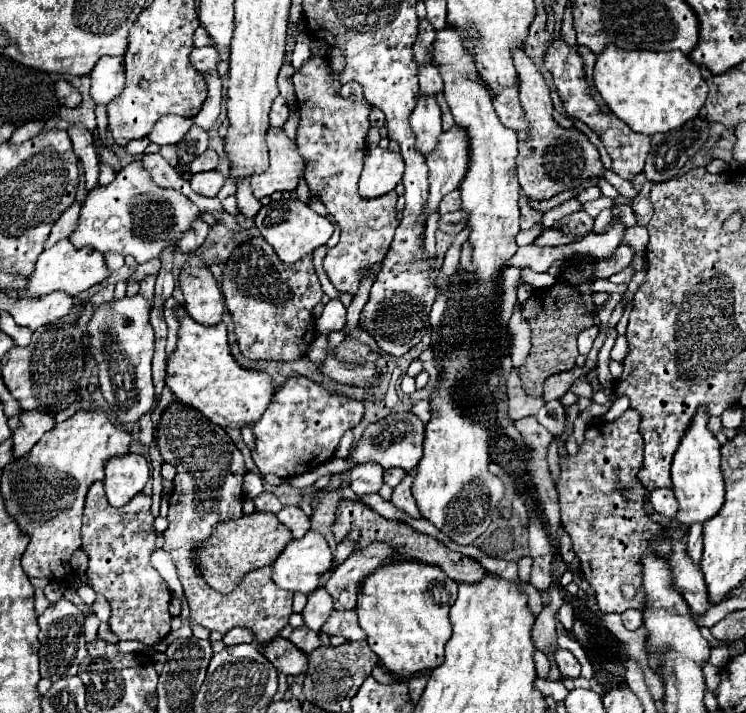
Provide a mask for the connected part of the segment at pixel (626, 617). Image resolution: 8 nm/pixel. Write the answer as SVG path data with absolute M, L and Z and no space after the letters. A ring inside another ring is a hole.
M626 610L622 614L622 622L628 630L638 630L644 624L644 616L642 616L640 610Z

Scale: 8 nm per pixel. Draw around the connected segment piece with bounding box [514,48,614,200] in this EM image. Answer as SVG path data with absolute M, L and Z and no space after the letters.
M514 50L514 66L520 78L520 104L528 128L518 134L518 156L516 156L516 174L520 188L528 198L546 200L564 190L576 190L592 176L610 178L614 172L604 170L596 146L578 130L560 128L552 118L552 100L550 88L544 82L538 66L520 50Z

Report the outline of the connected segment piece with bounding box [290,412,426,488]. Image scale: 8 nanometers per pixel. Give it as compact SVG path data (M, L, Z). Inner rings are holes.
M392 412L388 414L386 418L374 422L374 424L368 424L362 438L354 444L348 460L328 460L324 462L322 466L314 468L312 472L306 472L302 476L294 476L290 482L292 486L298 486L298 488L310 488L320 476L328 476L328 474L342 474L358 464L366 464L366 462L376 462L380 464L384 470L390 470L390 468L402 468L406 472L414 470L422 458L422 442L424 442L424 432L426 432L426 426L424 422L412 414L412 412Z

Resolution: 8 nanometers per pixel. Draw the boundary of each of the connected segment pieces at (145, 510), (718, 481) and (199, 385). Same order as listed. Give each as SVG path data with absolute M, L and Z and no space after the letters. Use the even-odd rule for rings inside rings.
M94 482L86 496L82 550L88 554L88 580L94 592L104 594L112 606L110 626L120 640L136 640L142 644L162 642L170 632L168 604L172 592L164 578L150 564L150 554L156 550L154 516L150 514L150 496L144 492L134 496L126 506L112 508L104 494L104 484Z
M700 406L698 414L692 418L682 442L672 460L672 490L680 504L676 520L684 526L692 526L696 522L706 522L712 518L724 502L724 480L720 470L720 442L708 430L708 414L706 406Z
M178 310L178 342L176 350L166 358L166 386L178 402L202 412L208 420L222 428L252 426L272 400L274 388L266 372L244 370L230 354L226 326L200 326L186 310Z

